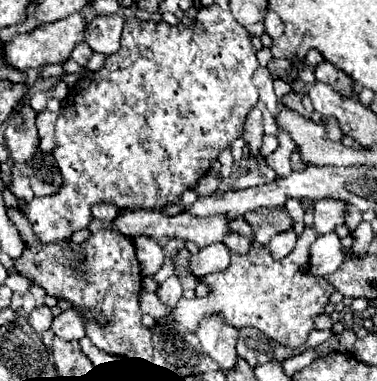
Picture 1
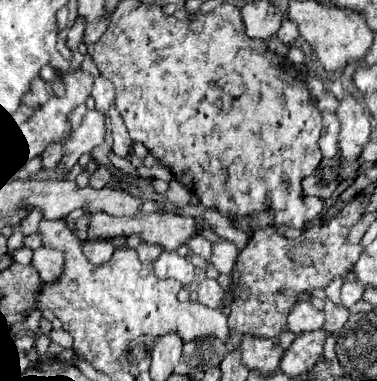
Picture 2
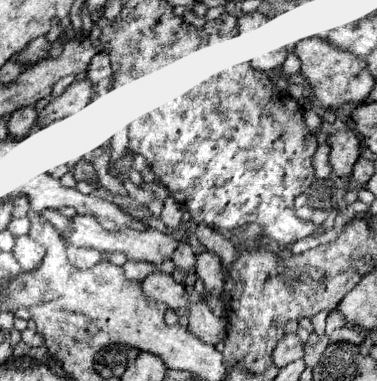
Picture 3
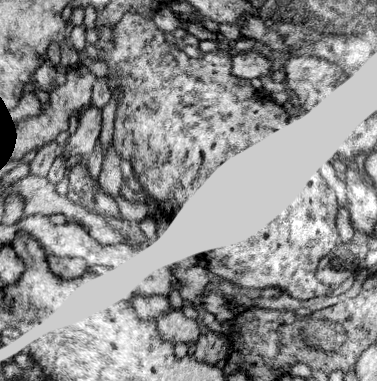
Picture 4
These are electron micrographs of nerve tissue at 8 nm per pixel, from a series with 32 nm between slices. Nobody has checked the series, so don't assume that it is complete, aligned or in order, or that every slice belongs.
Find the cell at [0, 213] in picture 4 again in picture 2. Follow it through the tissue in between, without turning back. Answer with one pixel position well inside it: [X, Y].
[15, 243]

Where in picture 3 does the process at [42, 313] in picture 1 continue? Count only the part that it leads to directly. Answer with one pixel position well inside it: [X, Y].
[316, 346]

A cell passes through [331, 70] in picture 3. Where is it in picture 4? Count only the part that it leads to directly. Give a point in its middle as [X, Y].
[320, 86]

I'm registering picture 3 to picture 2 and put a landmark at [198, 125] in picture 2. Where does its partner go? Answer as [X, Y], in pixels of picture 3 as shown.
[199, 151]

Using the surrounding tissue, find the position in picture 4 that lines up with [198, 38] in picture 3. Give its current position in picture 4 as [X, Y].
[189, 65]

